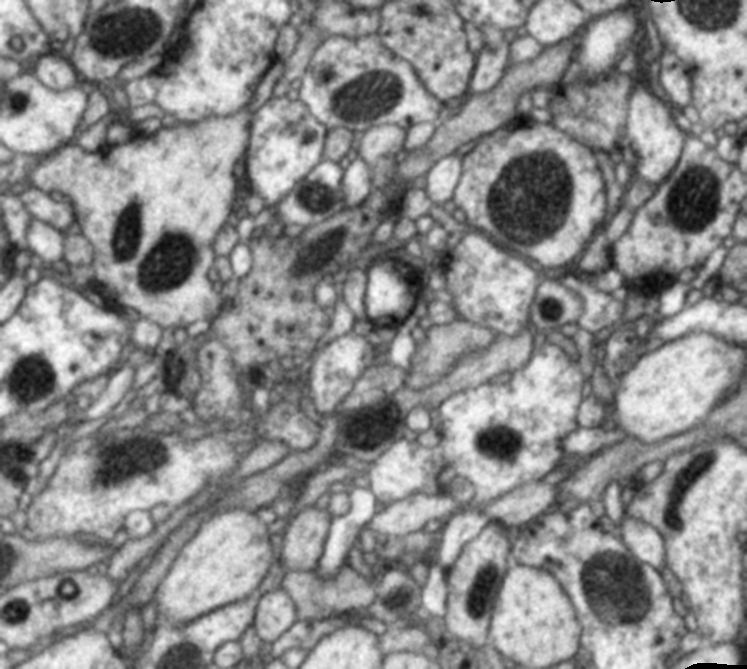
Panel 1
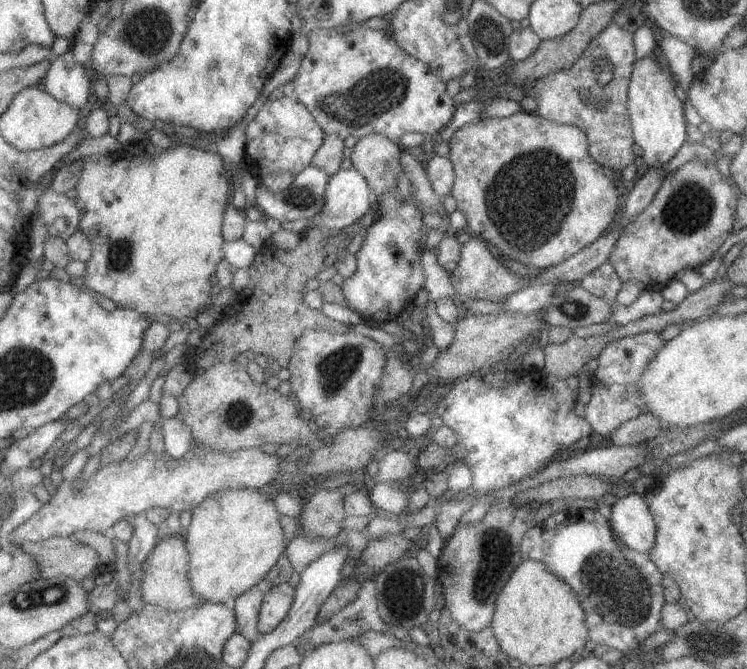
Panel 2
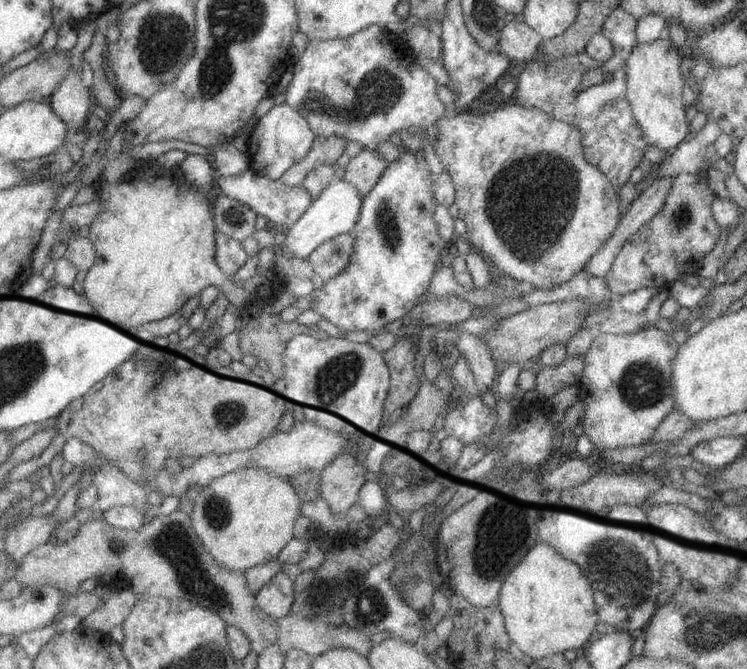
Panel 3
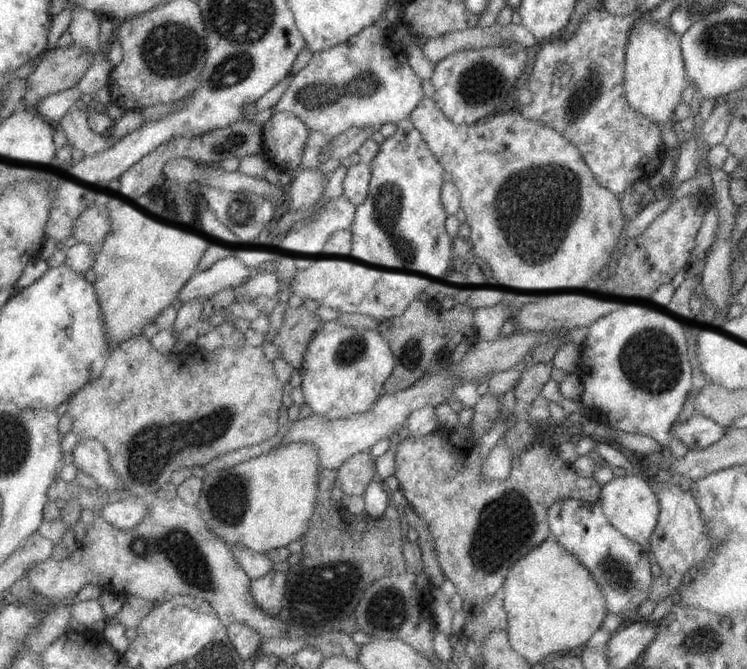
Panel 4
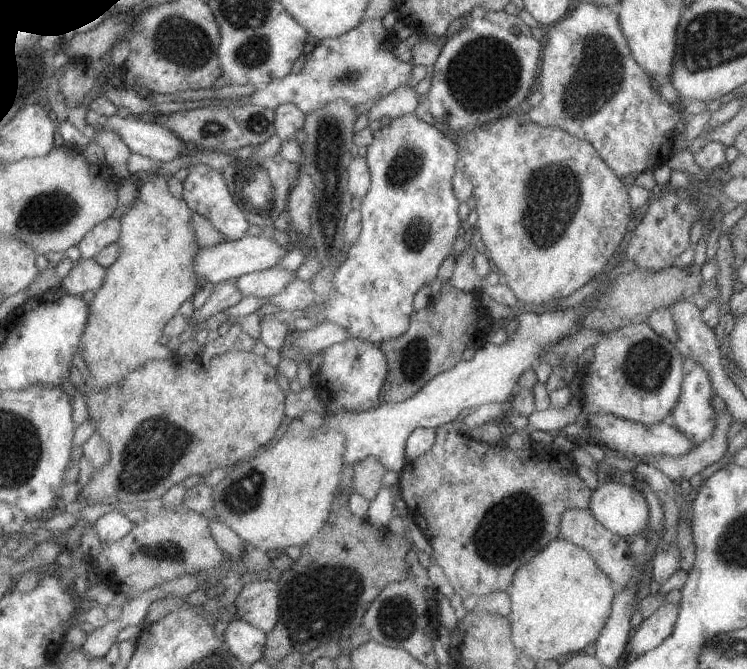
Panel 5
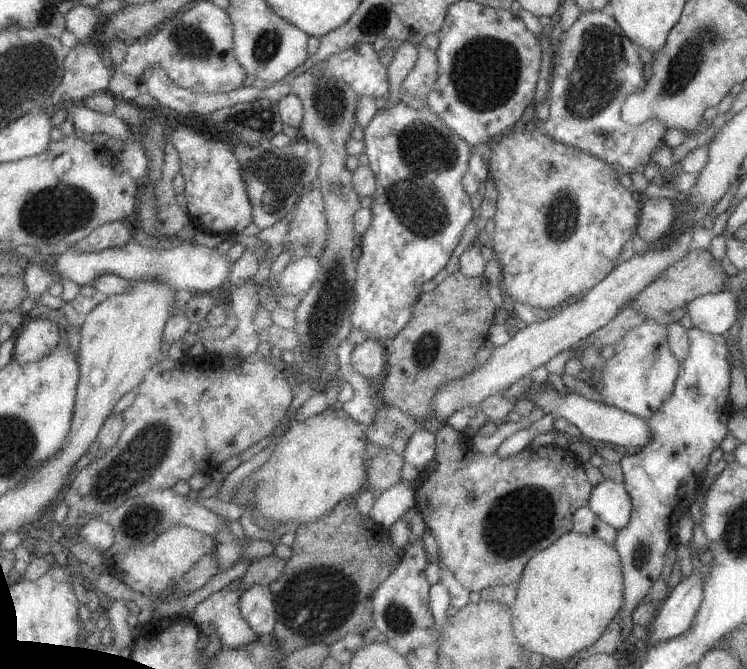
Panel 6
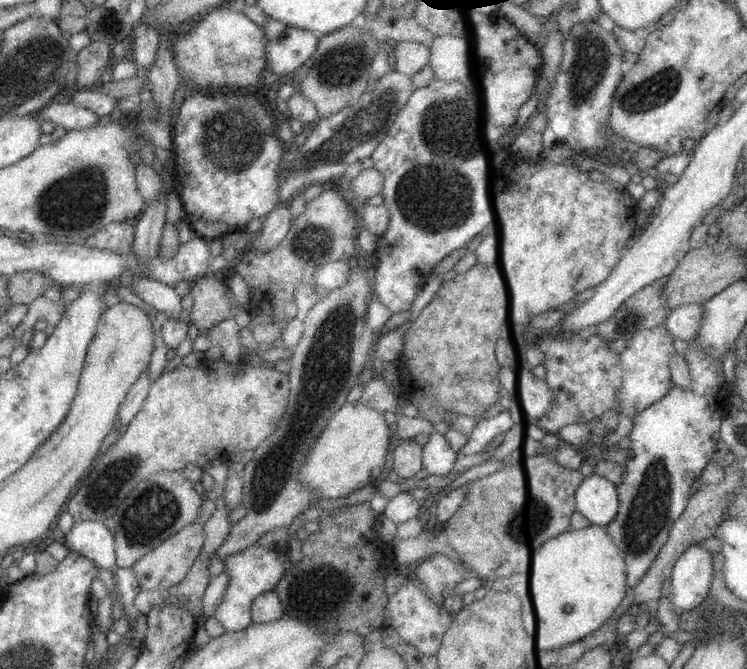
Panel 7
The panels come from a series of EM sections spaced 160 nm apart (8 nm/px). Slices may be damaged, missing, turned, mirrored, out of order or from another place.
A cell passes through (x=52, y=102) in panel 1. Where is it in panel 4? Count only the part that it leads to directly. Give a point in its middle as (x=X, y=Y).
(x=23, y=144)

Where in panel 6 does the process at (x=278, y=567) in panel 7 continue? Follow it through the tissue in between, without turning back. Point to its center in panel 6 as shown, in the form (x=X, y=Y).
(x=221, y=609)

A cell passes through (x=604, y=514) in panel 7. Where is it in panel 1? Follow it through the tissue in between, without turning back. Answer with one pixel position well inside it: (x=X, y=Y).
(x=644, y=542)

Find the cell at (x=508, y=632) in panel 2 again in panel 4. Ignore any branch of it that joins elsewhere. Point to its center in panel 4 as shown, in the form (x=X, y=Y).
(x=553, y=604)

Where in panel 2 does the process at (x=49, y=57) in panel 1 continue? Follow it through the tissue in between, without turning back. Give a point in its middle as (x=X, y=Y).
(x=66, y=81)

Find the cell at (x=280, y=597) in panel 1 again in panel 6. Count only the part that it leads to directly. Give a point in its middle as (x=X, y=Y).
(x=256, y=604)

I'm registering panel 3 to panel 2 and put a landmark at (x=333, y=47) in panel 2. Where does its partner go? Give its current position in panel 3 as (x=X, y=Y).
(x=332, y=51)

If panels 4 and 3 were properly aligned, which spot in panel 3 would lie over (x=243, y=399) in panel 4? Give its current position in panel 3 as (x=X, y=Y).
(x=243, y=400)

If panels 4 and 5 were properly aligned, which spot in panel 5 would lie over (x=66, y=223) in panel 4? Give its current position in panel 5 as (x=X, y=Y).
(x=63, y=236)

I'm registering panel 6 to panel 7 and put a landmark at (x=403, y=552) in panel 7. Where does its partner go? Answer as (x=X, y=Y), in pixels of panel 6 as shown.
(x=393, y=553)

